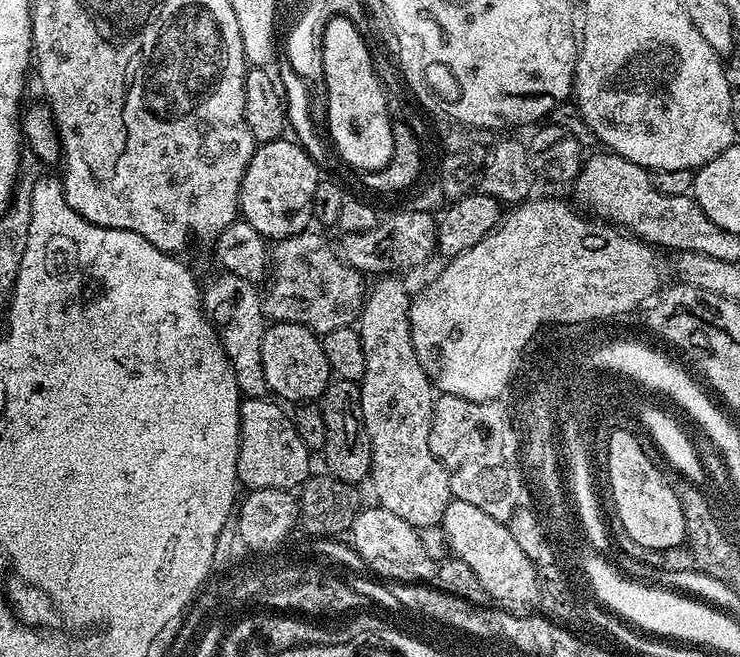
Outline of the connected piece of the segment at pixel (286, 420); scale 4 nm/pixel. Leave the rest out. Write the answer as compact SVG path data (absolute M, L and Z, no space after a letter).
M250 396L240 402L240 449L238 450L239 483L245 489L286 488L296 490L310 476L308 447L298 438L291 415L279 408L275 399Z

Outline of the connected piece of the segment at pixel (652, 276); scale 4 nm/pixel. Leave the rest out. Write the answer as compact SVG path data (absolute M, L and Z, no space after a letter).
M529 199L521 203L519 207L503 217L496 229L493 230L478 246L466 250L461 256L451 257L448 264L440 272L440 277L429 286L425 292L415 293L410 310L410 326L412 327L412 341L414 350L418 354L418 362L422 370L426 370L429 380L441 393L449 396L461 396L467 400L490 400L505 395L510 378L509 369L516 361L516 352L524 345L524 341L532 336L533 328L536 324L541 324L548 320L588 320L588 316L608 316L613 310L617 311L620 318L627 317L639 306L643 300L651 301L653 297L661 291L660 284L660 256L651 244L636 239L631 234L625 234L621 229L596 218L589 218L585 213L577 210L571 203L563 204L560 200L536 200Z

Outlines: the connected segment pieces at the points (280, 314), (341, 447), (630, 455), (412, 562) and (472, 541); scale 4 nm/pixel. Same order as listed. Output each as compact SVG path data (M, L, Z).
M313 230L299 232L296 236L287 236L285 240L275 241L270 252L274 267L267 281L268 289L263 289L264 315L269 321L282 324L301 324L314 333L323 334L330 330L346 328L357 323L361 310L364 309L366 295L365 277L341 259L337 249L332 248Z
M333 379L320 396L322 422L326 422L326 446L322 459L328 463L327 471L335 479L355 486L369 479L372 470L372 452L368 449L368 435L364 433L360 385L355 380Z
M630 430L612 431L606 439L606 445L608 445L606 463L609 466L610 473L612 473L612 482L615 484L617 499L611 507L616 512L617 518L620 519L617 520L619 527L624 528L630 534L630 537L642 543L643 546L661 550L679 549L686 540L684 515L674 490L664 481L663 472L654 466L654 462L650 462L650 458L646 458L646 454L642 454L642 446L638 446L636 436Z
M379 506L365 507L353 520L350 529L350 544L359 554L361 561L372 572L385 576L388 582L432 582L436 578L437 561L426 554L422 546L420 529L410 522L390 514L390 510Z
M454 498L446 506L442 525L448 536L451 555L466 562L466 566L478 574L478 582L482 582L486 594L493 601L512 606L510 604L528 604L539 597L537 564L530 562L518 542L514 542L514 534L510 534L505 521L490 518L490 514L478 510L478 506Z

